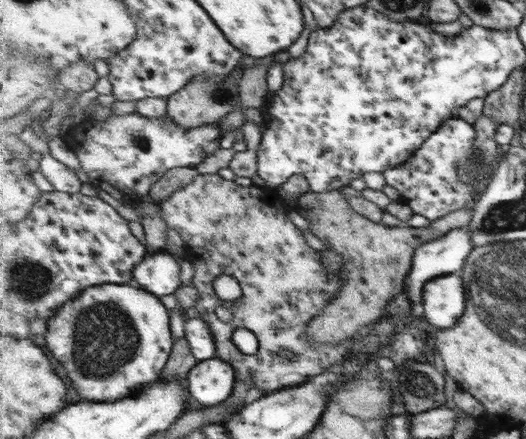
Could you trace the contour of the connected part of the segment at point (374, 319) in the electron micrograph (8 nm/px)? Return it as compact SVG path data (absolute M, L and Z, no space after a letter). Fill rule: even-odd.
M311 190L300 197L297 204L303 216L307 210L306 219L313 233L322 239L327 249L339 252L344 258L341 271L346 282L342 291L310 324L309 335L321 344L343 343L353 338L364 326L377 323L386 313L390 302L406 291L418 248L443 238L449 231L469 226L477 205L473 203L438 221L432 221L430 227L390 227L358 214L349 204L348 197L339 190L322 193Z

